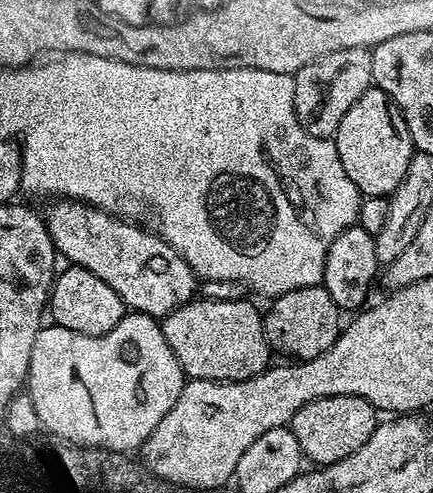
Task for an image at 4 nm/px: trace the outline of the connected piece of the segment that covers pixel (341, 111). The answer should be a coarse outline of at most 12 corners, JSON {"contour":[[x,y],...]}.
{"contour":[[367,47],[293,74],[298,123],[317,138],[371,89]]}

